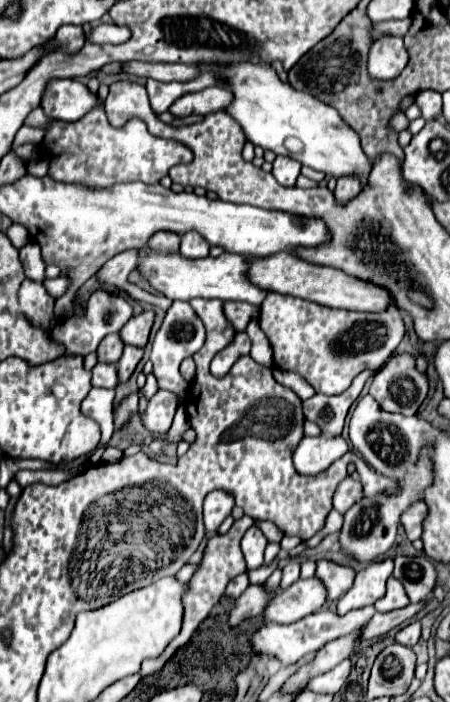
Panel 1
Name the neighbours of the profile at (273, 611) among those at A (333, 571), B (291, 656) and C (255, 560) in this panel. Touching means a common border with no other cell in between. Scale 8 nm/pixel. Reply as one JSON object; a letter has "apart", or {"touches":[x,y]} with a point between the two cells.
{"A":{"touches":[324,587]},"B":{"touches":[293,621]},"C":"apart"}

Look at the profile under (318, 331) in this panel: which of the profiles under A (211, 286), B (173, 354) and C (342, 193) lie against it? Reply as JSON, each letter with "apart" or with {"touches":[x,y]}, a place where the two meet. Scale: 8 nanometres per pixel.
{"A":{"touches":[264,299]},"B":"apart","C":"apart"}

